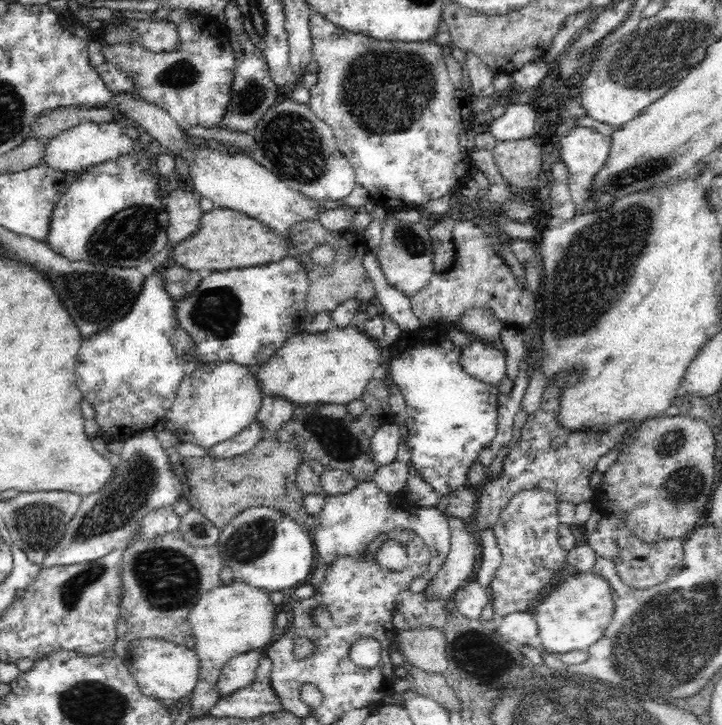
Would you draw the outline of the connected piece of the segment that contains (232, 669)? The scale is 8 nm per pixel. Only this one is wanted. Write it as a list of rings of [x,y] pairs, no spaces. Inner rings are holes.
[[[258,649],[241,653],[228,660],[218,679],[217,691],[220,692],[220,697],[230,697],[252,684],[256,679],[260,657],[264,654],[264,649]]]

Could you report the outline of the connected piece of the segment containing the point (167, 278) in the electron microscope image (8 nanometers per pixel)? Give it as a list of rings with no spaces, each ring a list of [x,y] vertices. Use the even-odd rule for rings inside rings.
[[[174,262],[164,269],[164,289],[178,302],[188,298],[198,288],[203,277],[203,272],[190,270]]]

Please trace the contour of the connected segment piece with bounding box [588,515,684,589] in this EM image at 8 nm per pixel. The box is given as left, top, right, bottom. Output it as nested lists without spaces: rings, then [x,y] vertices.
[[[616,515],[602,516],[594,532],[589,535],[588,544],[596,551],[597,557],[608,557],[616,563],[618,577],[630,587],[636,589],[650,588],[667,579],[672,569],[684,558],[684,539],[667,538],[646,543],[638,539],[626,527],[626,521]]]

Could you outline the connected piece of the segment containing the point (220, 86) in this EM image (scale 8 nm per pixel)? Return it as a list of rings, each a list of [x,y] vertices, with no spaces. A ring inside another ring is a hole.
[[[175,7],[164,18],[175,24],[177,40],[171,51],[150,51],[148,47],[140,47],[134,41],[128,43],[104,44],[102,52],[104,59],[110,63],[116,63],[120,71],[128,72],[135,76],[135,86],[138,94],[149,104],[155,104],[158,108],[168,111],[168,114],[178,123],[181,129],[190,126],[204,126],[204,128],[216,128],[222,124],[224,114],[228,112],[232,94],[232,82],[234,80],[235,56],[232,51],[231,37],[227,25],[222,25],[216,17],[202,15],[202,13]]]

